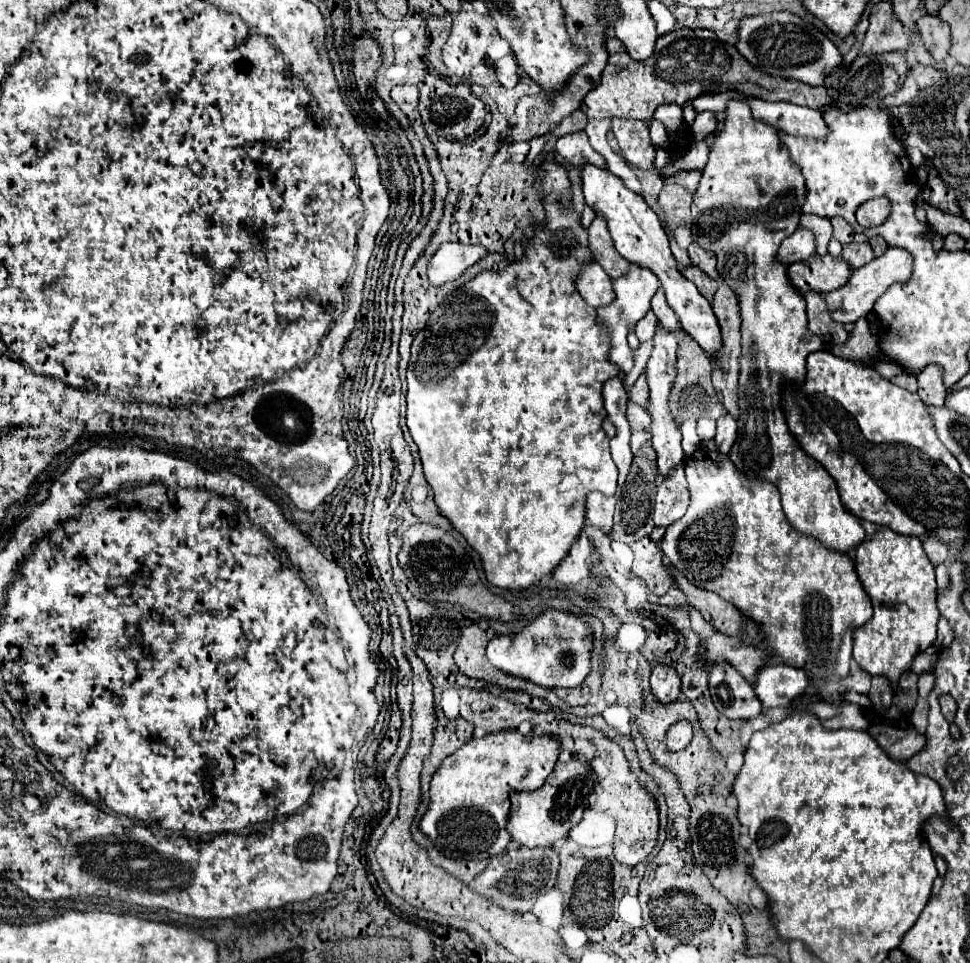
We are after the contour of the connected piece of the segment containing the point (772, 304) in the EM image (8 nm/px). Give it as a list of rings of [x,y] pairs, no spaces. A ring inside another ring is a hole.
[[[728,101],[728,109],[726,109],[726,119],[724,119],[724,129],[720,131],[720,135],[716,137],[712,149],[710,149],[710,159],[702,171],[702,179],[700,179],[700,185],[698,189],[694,191],[694,199],[692,199],[692,237],[694,241],[704,249],[704,251],[712,251],[718,259],[718,273],[720,277],[726,281],[726,285],[730,285],[738,295],[744,295],[744,301],[740,301],[742,305],[742,355],[740,355],[740,389],[738,389],[738,395],[740,395],[740,419],[738,419],[738,441],[734,443],[732,451],[730,451],[730,459],[732,463],[738,467],[738,471],[742,471],[748,479],[764,479],[768,483],[774,483],[782,495],[782,507],[784,507],[784,513],[786,513],[786,519],[788,523],[802,535],[810,535],[814,537],[816,541],[820,541],[824,547],[828,549],[834,549],[838,553],[846,553],[850,555],[852,549],[856,549],[864,539],[866,539],[866,531],[862,529],[860,521],[856,515],[848,513],[846,507],[840,503],[840,497],[838,497],[838,491],[836,491],[836,483],[834,479],[826,473],[826,469],[812,457],[808,457],[798,441],[792,437],[792,433],[788,431],[788,425],[786,425],[786,419],[782,415],[782,409],[780,409],[780,385],[782,383],[802,383],[804,375],[806,375],[806,357],[814,351],[820,351],[824,349],[824,341],[820,341],[816,335],[812,335],[806,327],[806,301],[804,297],[796,291],[794,286],[790,283],[787,276],[787,269],[789,265],[780,265],[776,261],[776,251],[780,247],[780,243],[792,235],[796,229],[798,229],[798,219],[800,219],[800,207],[804,203],[804,177],[800,173],[800,169],[790,161],[790,155],[786,151],[786,147],[780,145],[778,141],[778,133],[774,127],[768,127],[760,121],[754,121],[752,119],[752,113],[750,113],[750,107],[748,103],[738,103],[738,101]]]

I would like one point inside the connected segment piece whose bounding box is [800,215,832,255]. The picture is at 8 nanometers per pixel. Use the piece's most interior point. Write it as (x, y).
(822, 229)

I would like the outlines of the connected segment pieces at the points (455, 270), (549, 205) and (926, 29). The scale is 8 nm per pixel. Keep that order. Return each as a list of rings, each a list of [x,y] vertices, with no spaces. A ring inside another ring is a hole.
[[[440,243],[438,251],[428,263],[428,281],[434,287],[442,287],[460,277],[468,267],[484,259],[488,253],[482,245],[462,243]]]
[[[548,155],[548,157],[544,157],[544,161],[542,161],[542,173],[540,173],[540,179],[542,181],[538,181],[538,185],[536,187],[542,187],[546,193],[548,193],[548,197],[546,197],[546,217],[548,217],[548,223],[546,225],[542,225],[542,227],[538,227],[536,229],[536,233],[534,233],[534,243],[530,243],[528,245],[528,251],[516,261],[516,263],[512,263],[512,265],[508,265],[504,271],[482,271],[478,277],[474,277],[472,281],[468,281],[464,287],[460,287],[458,291],[454,291],[452,295],[448,295],[446,299],[444,299],[444,303],[430,315],[430,321],[428,321],[428,325],[422,329],[422,331],[418,331],[418,335],[416,335],[416,339],[414,339],[414,343],[412,343],[412,359],[410,359],[410,365],[408,365],[408,417],[406,417],[406,423],[408,423],[408,429],[410,429],[410,435],[412,435],[412,439],[414,439],[414,443],[418,445],[418,451],[420,451],[420,459],[422,459],[422,467],[424,467],[424,477],[426,477],[426,481],[428,481],[428,485],[432,487],[432,491],[434,491],[434,503],[436,503],[436,507],[440,509],[440,513],[452,523],[452,527],[466,539],[466,541],[470,541],[470,547],[474,547],[474,551],[480,555],[480,561],[482,561],[482,567],[484,567],[484,573],[486,573],[486,581],[490,583],[490,585],[494,585],[494,587],[498,587],[498,589],[508,589],[508,591],[526,591],[526,589],[530,589],[530,587],[534,587],[536,583],[540,583],[542,581],[542,577],[548,577],[548,575],[552,575],[554,573],[554,569],[562,563],[562,559],[568,555],[568,551],[570,551],[570,547],[572,547],[572,543],[576,541],[576,537],[578,537],[578,533],[580,533],[580,529],[582,529],[582,525],[584,525],[584,505],[582,505],[582,501],[586,499],[586,493],[590,493],[590,491],[610,491],[608,487],[612,487],[614,489],[614,493],[616,493],[616,477],[618,477],[618,469],[614,467],[614,461],[612,461],[612,457],[610,457],[610,447],[608,447],[608,437],[606,437],[606,433],[602,431],[602,419],[606,417],[606,411],[604,411],[604,403],[602,403],[602,383],[606,381],[606,379],[610,379],[610,377],[614,377],[614,375],[618,375],[618,367],[614,367],[612,363],[608,363],[608,357],[606,357],[606,353],[608,353],[608,349],[610,349],[610,337],[608,337],[608,333],[606,333],[606,329],[602,329],[602,327],[598,327],[596,325],[596,309],[594,307],[590,307],[590,305],[586,305],[586,301],[580,297],[580,293],[576,291],[576,287],[574,287],[574,275],[578,273],[578,269],[580,269],[580,265],[582,263],[586,263],[588,259],[592,259],[590,257],[590,251],[588,251],[588,235],[586,235],[586,229],[582,229],[582,225],[580,225],[580,221],[576,221],[576,215],[574,215],[574,211],[572,211],[572,191],[570,191],[570,179],[568,179],[568,171],[564,169],[564,167],[556,167],[554,165],[554,161],[552,161],[552,155]],[[562,197],[562,201],[564,203],[568,203],[568,209],[566,211],[562,211],[560,207],[558,207],[558,199]]]
[[[922,15],[916,21],[916,25],[920,29],[920,37],[922,37],[926,51],[936,61],[944,61],[948,57],[948,49],[950,49],[950,27],[948,27],[948,23],[942,21],[938,15]]]

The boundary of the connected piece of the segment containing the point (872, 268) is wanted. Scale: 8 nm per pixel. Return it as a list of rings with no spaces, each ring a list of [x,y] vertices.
[[[890,247],[882,257],[876,257],[874,261],[870,261],[864,267],[852,269],[850,279],[846,285],[842,285],[836,291],[826,293],[826,305],[830,307],[830,315],[836,323],[848,325],[848,323],[856,323],[860,317],[866,317],[872,307],[874,301],[892,285],[898,281],[908,281],[912,275],[912,255],[906,249],[898,249],[898,247]]]

